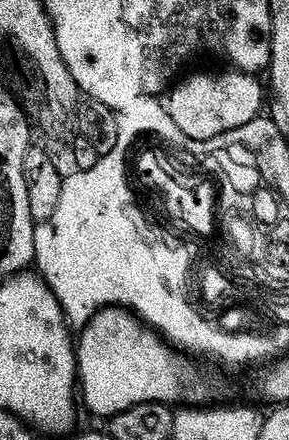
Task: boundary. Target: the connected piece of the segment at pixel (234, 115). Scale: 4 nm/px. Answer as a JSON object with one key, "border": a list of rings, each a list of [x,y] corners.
{"border":[[[234,68],[226,69],[219,70],[216,74],[180,77],[170,87],[166,95],[167,102],[165,98],[165,113],[170,116],[173,125],[181,128],[185,136],[205,141],[230,130],[238,131],[241,124],[253,120],[260,113],[259,105],[263,102],[263,92],[265,96],[264,83],[259,83],[255,79],[258,77],[252,73]]]}

